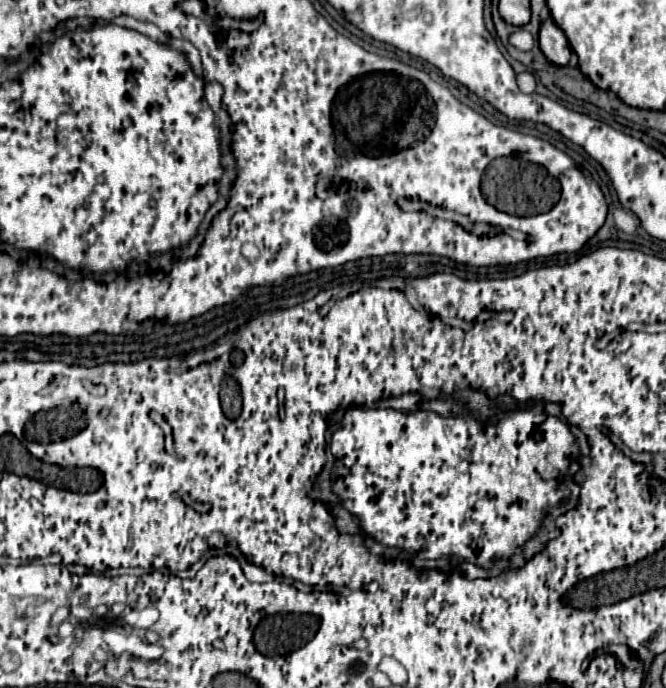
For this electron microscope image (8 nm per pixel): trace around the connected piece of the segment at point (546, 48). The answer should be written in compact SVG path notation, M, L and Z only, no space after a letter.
M547 18L541 24L539 46L541 46L541 50L543 50L543 54L547 56L549 62L553 62L557 66L569 64L569 58L571 58L569 40L567 40L565 32L561 32L561 28L557 28L557 24L551 18Z

